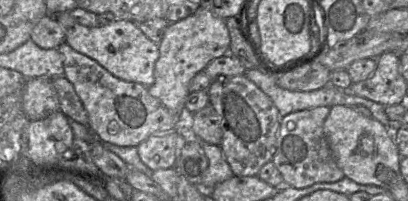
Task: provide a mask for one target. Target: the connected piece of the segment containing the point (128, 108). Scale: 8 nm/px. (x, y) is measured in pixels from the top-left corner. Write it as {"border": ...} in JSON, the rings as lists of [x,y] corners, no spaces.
{"border":[[[66,42],[57,48],[63,55],[64,76],[72,83],[89,119],[89,128],[102,142],[117,146],[137,147],[155,132],[174,131],[178,127],[178,115],[172,114],[158,99],[150,95],[148,87],[119,79],[95,60],[74,50]]]}

